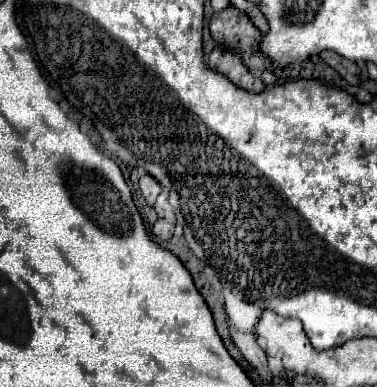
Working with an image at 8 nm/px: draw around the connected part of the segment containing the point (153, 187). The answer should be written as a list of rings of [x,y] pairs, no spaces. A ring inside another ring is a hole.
[[[141,173],[139,187],[141,187],[141,193],[143,193],[143,197],[147,199],[147,203],[153,205],[155,199],[157,199],[157,195],[161,193],[161,183],[159,183],[157,179],[153,179],[149,173]]]

